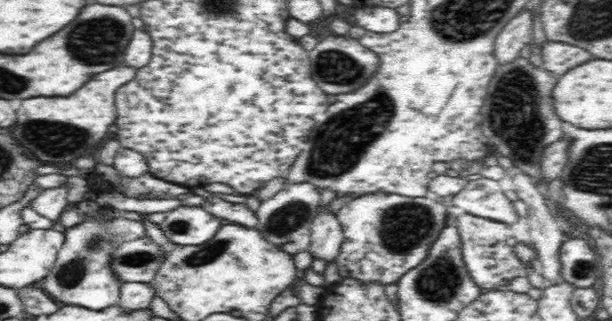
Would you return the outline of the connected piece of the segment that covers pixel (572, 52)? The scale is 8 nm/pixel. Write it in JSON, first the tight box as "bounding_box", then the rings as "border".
{"bounding_box":[540,39,591,77],"border":[[[546,39],[540,49],[543,57],[542,66],[557,77],[567,73],[571,67],[591,59],[591,53],[587,53],[587,50],[567,42]]]}

